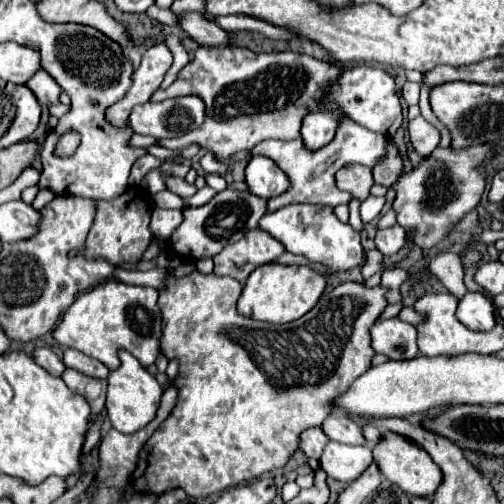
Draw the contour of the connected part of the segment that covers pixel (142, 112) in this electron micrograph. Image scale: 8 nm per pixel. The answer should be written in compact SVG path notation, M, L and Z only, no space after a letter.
M178 96L164 102L146 102L134 106L130 126L136 134L154 138L174 138L202 126L206 106L198 96Z

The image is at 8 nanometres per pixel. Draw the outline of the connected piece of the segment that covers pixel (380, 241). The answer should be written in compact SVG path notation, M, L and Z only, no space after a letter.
M394 224L390 228L384 228L384 230L378 230L376 234L376 248L384 254L384 256L390 256L394 254L396 250L400 250L400 246L404 244L404 228L400 224Z

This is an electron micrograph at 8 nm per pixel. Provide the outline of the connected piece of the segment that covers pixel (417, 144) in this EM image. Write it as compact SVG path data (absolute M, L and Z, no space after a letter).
M422 116L410 120L408 124L408 132L410 132L410 142L414 146L414 150L420 154L420 156L430 156L436 148L438 148L438 142L440 142L440 132L428 122L424 120Z

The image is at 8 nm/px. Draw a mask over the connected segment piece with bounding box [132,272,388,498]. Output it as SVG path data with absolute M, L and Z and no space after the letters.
M168 272L166 276L166 286L158 296L158 308L162 314L162 354L168 360L176 360L178 358L178 376L174 378L174 386L178 390L178 400L174 410L170 412L170 416L158 426L158 430L150 436L148 444L142 446L140 450L140 466L142 470L132 474L132 486L136 492L144 492L144 494L156 494L162 496L164 492L172 490L172 488L180 488L184 490L188 496L198 498L198 496L210 496L214 492L222 492L226 488L232 488L240 482L252 480L264 472L270 472L274 468L280 468L288 462L288 456L296 450L298 446L298 434L306 428L312 426L320 426L322 420L332 412L332 400L336 396L340 396L342 392L346 392L346 388L350 386L350 382L354 382L360 374L364 374L370 368L370 360L374 356L372 350L372 338L370 338L370 328L374 326L374 322L378 322L378 318L382 316L384 308L386 308L386 294L388 288L384 286L374 286L368 288L366 284L360 282L344 282L340 286L336 286L334 290L326 292L318 304L304 314L302 318L298 318L296 322L290 324L268 324L268 322L258 322L246 316L240 316L236 312L236 298L242 290L242 284L236 282L234 278L226 278L226 276L216 276L216 274L200 274L200 272L192 272L188 276L174 276L172 272Z

